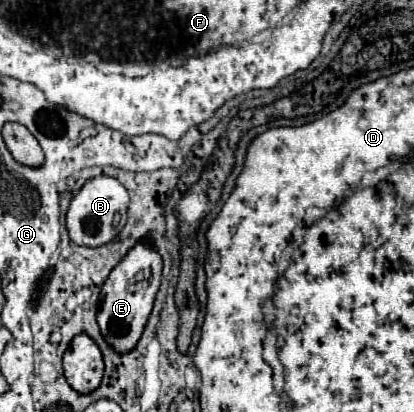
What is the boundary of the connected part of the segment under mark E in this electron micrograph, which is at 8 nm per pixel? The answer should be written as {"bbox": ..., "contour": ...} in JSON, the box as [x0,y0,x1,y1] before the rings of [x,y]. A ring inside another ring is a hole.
{"bbox":[98,239,162,353],"contour":[[[144,239],[142,243],[136,243],[124,255],[124,259],[110,271],[110,275],[102,287],[102,293],[100,293],[98,325],[102,329],[104,339],[108,341],[108,345],[114,351],[118,351],[118,353],[132,351],[136,347],[136,343],[140,341],[140,335],[142,335],[148,315],[152,311],[154,297],[160,287],[160,279],[162,279],[162,257],[158,255],[154,243],[150,243],[148,239]],[[140,273],[144,275],[144,279],[138,283],[130,283]]]}

